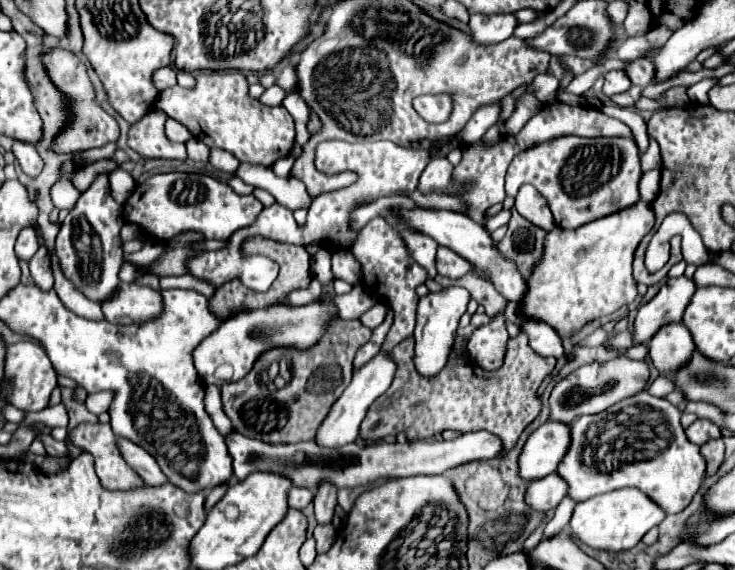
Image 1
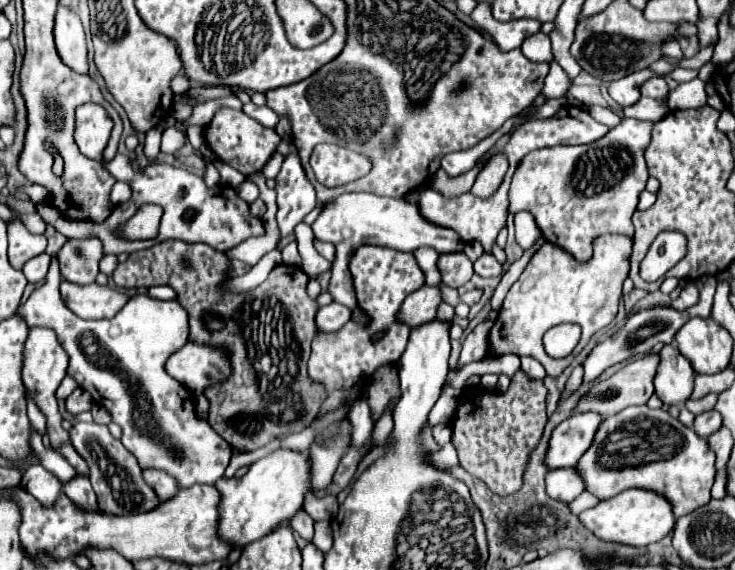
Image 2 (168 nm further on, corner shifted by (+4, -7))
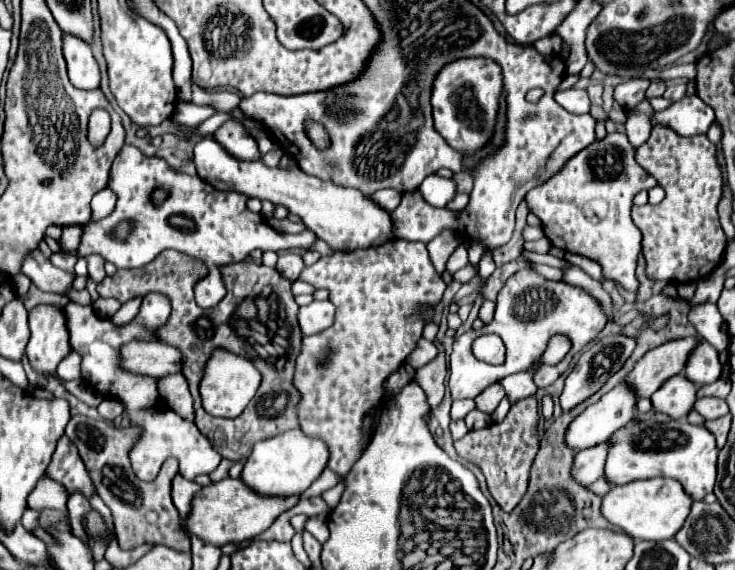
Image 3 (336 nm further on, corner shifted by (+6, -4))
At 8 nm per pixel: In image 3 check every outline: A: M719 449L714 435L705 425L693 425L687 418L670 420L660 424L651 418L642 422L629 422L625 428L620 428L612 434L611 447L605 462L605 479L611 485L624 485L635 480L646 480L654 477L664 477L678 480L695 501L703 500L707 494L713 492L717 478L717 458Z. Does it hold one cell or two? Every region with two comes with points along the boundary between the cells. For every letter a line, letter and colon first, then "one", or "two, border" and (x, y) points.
A: one

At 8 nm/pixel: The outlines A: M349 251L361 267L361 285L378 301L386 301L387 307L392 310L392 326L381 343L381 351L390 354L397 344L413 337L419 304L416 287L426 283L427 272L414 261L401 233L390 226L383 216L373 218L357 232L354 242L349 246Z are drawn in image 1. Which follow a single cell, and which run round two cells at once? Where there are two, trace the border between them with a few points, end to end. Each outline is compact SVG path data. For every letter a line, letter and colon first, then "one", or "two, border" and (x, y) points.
A: one

